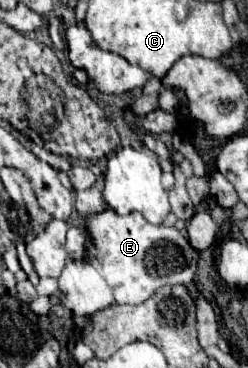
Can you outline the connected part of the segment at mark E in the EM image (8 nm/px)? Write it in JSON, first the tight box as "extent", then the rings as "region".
{"extent":[88,209,200,305],"region":[[[106,209],[90,219],[88,235],[92,247],[88,259],[102,273],[120,305],[138,305],[164,285],[188,285],[194,279],[200,253],[190,247],[176,227],[150,225],[140,213],[120,217],[112,209]]]}

